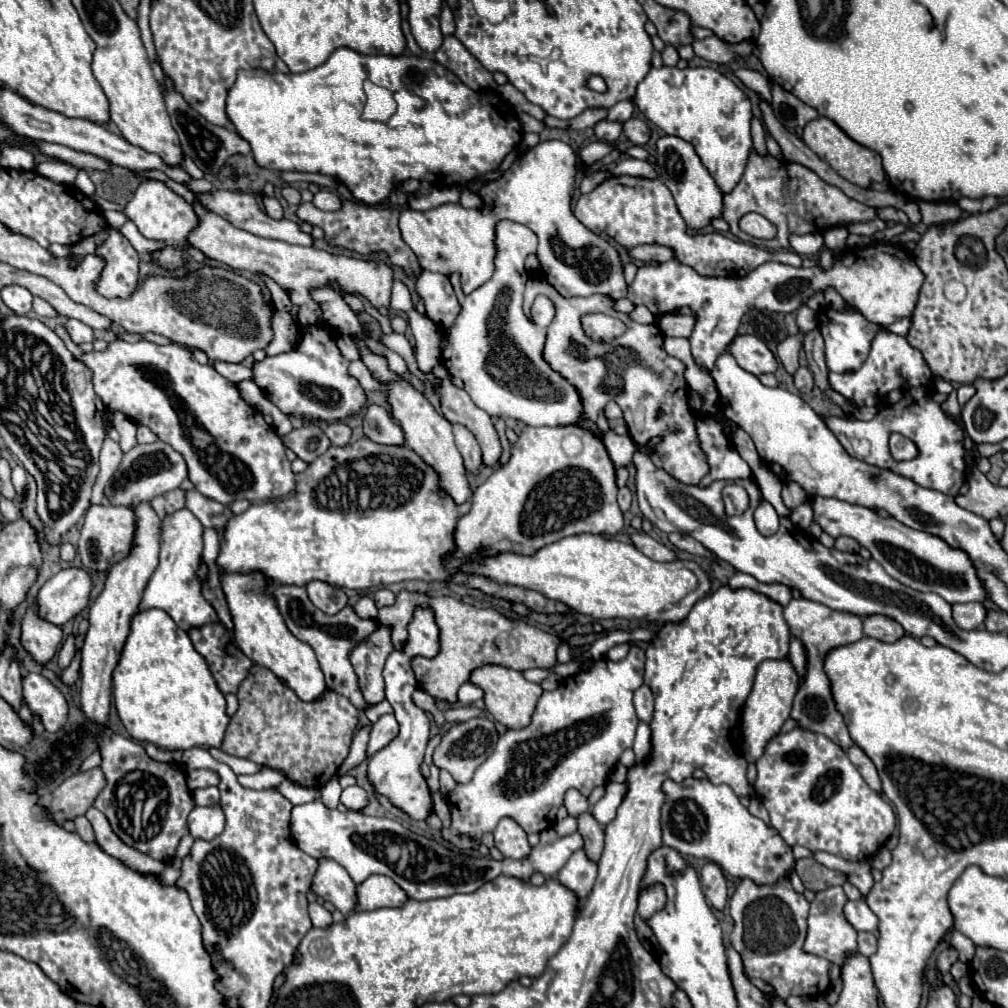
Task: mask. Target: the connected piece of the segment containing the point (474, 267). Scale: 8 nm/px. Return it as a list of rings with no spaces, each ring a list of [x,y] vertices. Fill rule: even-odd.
[[[561,140],[539,142],[535,148],[519,154],[499,180],[481,188],[481,210],[467,210],[461,204],[443,204],[427,212],[403,210],[399,218],[401,236],[415,252],[423,270],[447,276],[459,272],[463,292],[471,294],[491,278],[495,224],[503,218],[515,220],[537,234],[541,270],[561,296],[607,294],[613,300],[623,298],[627,296],[627,282],[617,250],[601,234],[583,226],[571,210],[577,170],[577,154],[569,144]]]

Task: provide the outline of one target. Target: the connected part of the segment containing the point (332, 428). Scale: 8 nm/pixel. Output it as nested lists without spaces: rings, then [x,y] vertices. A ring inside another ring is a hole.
[[[333,422],[329,424],[325,430],[325,434],[330,439],[331,443],[338,447],[347,446],[349,438],[351,438],[351,428],[345,422]]]

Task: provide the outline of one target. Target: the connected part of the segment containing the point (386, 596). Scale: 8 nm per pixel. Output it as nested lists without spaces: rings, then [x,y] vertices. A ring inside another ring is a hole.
[[[377,590],[373,594],[373,600],[377,604],[377,608],[385,608],[385,606],[393,606],[395,604],[395,594],[391,590]]]

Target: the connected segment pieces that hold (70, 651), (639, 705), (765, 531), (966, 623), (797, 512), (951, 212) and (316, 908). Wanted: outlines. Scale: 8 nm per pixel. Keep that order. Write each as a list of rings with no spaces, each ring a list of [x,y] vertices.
[[[69,636],[69,638],[65,640],[65,644],[61,646],[59,654],[57,654],[57,658],[59,658],[59,668],[65,670],[65,668],[71,664],[73,656],[75,656],[75,644],[73,644],[73,636]]]
[[[641,686],[641,688],[635,692],[633,702],[635,702],[635,710],[637,710],[639,720],[643,720],[645,724],[651,724],[653,712],[655,712],[655,706],[653,706],[653,692],[651,692],[647,686]]]
[[[763,502],[755,510],[755,524],[757,524],[757,530],[763,536],[771,536],[779,530],[779,516],[777,516],[777,512],[773,510],[773,506],[769,502]]]
[[[965,602],[965,604],[953,606],[953,620],[963,630],[973,630],[973,628],[983,626],[985,614],[987,614],[987,610],[983,608],[981,602]]]
[[[801,504],[797,506],[793,512],[791,512],[791,522],[797,526],[797,528],[809,528],[811,522],[813,522],[813,512],[811,512],[811,506],[809,504]]]
[[[919,202],[919,210],[923,216],[923,224],[943,224],[943,222],[955,222],[963,216],[961,208],[955,202]]]
[[[309,904],[309,916],[311,916],[311,922],[315,928],[327,928],[331,926],[331,914],[327,908],[323,908],[321,904]]]

